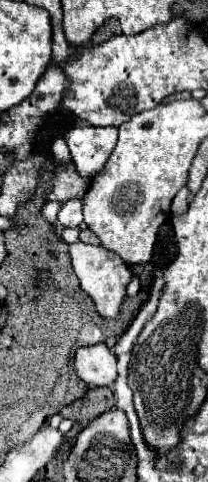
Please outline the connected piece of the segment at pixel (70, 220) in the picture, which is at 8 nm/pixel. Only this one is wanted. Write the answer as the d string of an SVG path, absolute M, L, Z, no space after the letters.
M70 199L58 211L58 221L62 227L80 227L82 223L82 201Z

